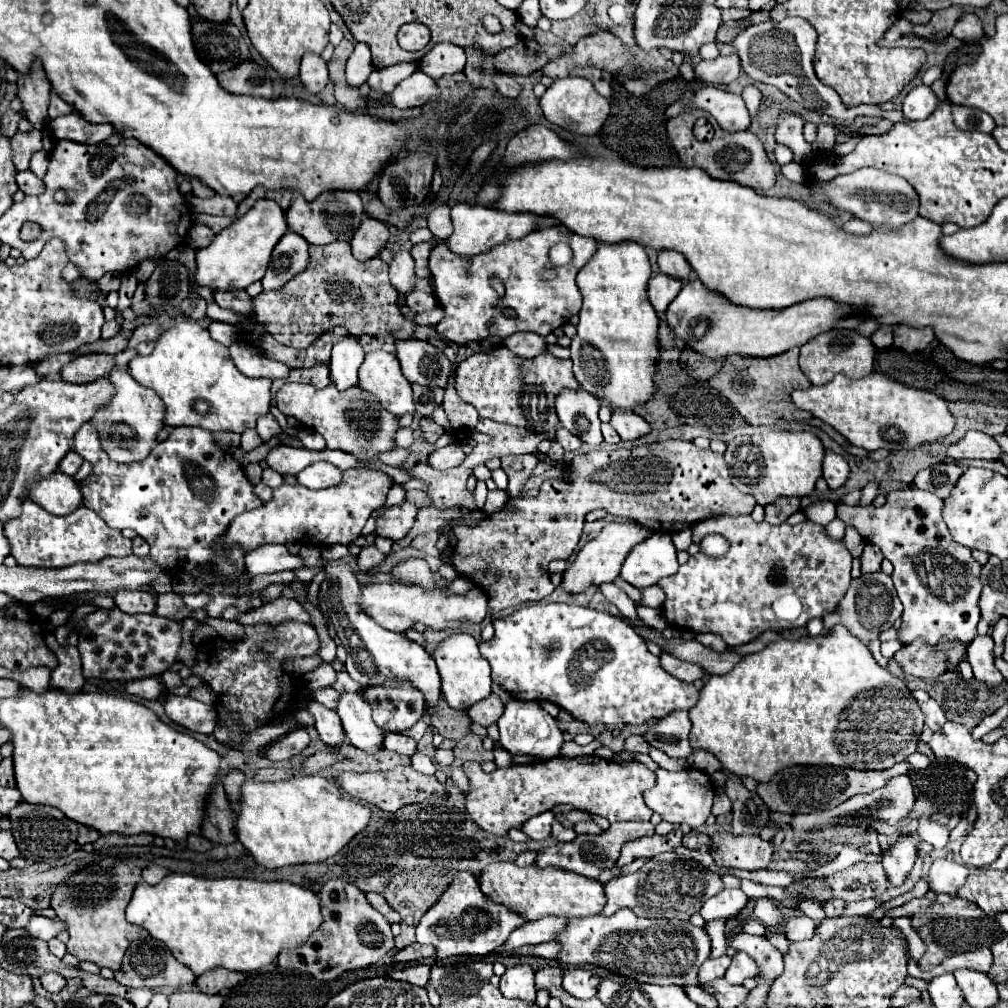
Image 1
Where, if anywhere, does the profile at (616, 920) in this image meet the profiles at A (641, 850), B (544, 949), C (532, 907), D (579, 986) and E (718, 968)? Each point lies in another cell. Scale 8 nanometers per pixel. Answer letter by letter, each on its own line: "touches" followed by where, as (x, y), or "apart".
A: apart
B: touches (559, 947)
C: touches (585, 916)
D: touches (573, 966)
E: touches (699, 969)

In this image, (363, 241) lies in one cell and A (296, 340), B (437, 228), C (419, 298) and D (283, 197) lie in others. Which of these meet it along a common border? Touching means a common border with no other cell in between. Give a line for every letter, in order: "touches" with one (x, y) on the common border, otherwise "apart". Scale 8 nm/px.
A: touches (358, 258)
B: apart
C: apart
D: apart

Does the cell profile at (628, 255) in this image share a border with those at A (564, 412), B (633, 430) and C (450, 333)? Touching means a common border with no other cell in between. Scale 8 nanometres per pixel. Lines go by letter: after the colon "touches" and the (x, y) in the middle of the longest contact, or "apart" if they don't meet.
A: touches (591, 393)
B: touches (623, 409)
C: touches (576, 280)

